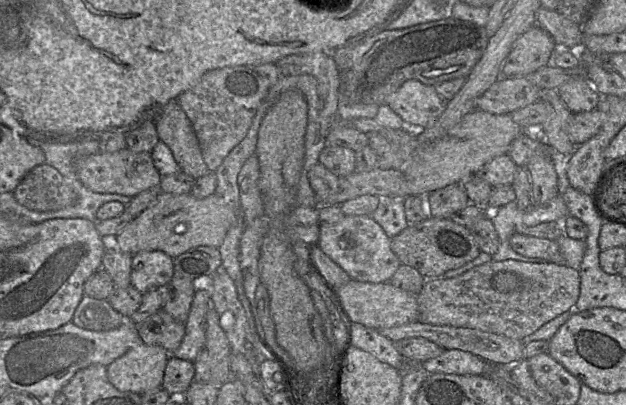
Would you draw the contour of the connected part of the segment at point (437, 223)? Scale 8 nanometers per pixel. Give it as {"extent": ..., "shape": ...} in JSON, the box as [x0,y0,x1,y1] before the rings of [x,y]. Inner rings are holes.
{"extent":[390,216,479,280],"shape":[[[429,216],[425,220],[409,224],[403,231],[390,239],[391,249],[401,264],[419,271],[426,280],[441,277],[445,272],[459,268],[479,256],[478,247],[470,229],[450,218]]]}

